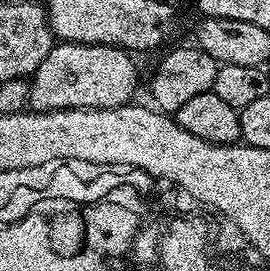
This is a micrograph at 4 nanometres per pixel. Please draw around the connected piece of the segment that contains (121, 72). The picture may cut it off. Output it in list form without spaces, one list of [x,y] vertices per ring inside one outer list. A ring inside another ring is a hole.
[[[57,41],[52,50],[38,64],[38,68],[30,76],[28,87],[27,109],[37,110],[105,110],[114,108],[119,111],[136,94],[136,81],[140,74],[136,71],[136,62],[129,51],[117,46],[103,46],[102,44],[78,44],[77,42]]]

